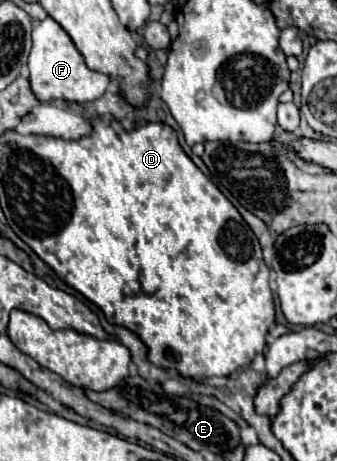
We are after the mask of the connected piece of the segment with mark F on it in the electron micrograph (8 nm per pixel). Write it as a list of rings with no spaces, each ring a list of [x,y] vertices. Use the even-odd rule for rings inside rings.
[[[46,16],[40,24],[32,30],[32,50],[28,56],[28,70],[30,70],[30,84],[32,92],[38,100],[48,102],[54,98],[70,100],[70,102],[90,102],[104,96],[110,76],[90,70],[84,62],[84,56],[76,50],[72,38],[66,30],[50,16]]]

